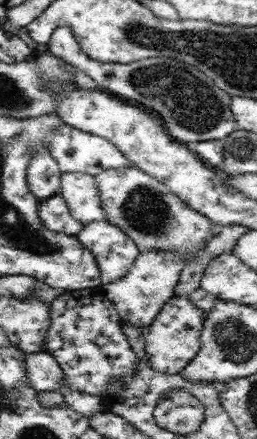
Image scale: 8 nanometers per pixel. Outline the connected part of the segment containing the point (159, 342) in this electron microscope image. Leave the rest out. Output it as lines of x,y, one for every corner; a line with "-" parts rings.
172,297
149,326
147,352
153,367
168,374
184,373
200,351
204,311
189,303
186,297

